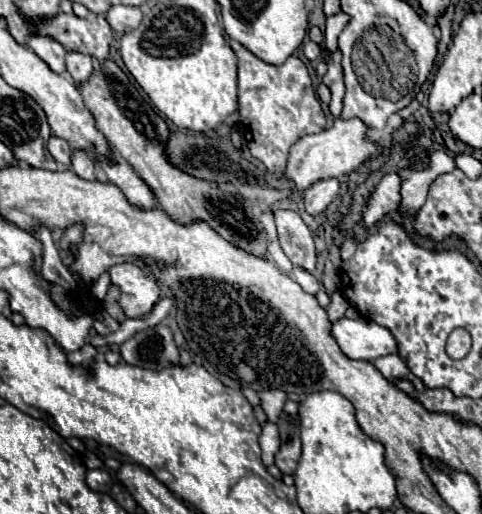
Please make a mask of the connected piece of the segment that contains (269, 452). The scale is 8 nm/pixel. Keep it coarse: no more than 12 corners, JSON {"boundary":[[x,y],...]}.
{"boundary":[[267,421],[259,437],[263,465],[273,465],[281,447],[277,423]]}

